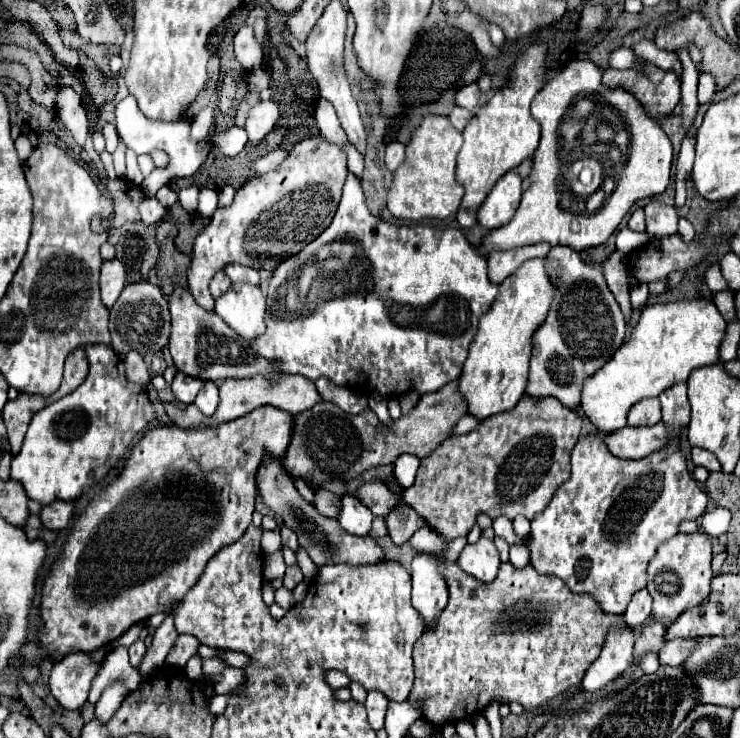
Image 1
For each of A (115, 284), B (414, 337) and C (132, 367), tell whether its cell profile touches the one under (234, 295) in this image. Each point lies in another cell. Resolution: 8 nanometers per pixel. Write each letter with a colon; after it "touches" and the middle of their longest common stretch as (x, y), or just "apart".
A: apart
B: touches (264, 320)
C: apart

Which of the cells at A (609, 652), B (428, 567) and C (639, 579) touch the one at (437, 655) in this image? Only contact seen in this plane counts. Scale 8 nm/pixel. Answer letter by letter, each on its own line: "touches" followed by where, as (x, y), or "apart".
A: touches (600, 653)
B: touches (448, 592)
C: touches (574, 591)

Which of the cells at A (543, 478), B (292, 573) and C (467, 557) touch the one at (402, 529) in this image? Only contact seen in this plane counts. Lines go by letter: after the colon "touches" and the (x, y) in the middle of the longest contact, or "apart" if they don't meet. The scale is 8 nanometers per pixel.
A: touches (415, 511)
B: apart
C: apart

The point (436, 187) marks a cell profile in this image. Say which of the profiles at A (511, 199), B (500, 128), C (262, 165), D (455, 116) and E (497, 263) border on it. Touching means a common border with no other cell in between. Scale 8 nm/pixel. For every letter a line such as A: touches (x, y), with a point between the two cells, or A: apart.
A: apart
B: touches (455, 176)
C: apart
D: touches (453, 125)
E: apart

